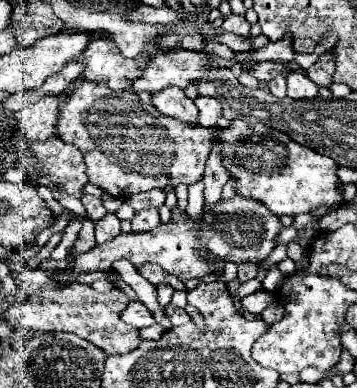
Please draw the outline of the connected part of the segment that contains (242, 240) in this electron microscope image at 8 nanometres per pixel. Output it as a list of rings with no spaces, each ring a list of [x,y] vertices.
[[[235,196],[231,200],[221,200],[211,212],[203,216],[201,222],[193,222],[185,212],[179,212],[179,208],[173,210],[173,218],[169,224],[159,224],[153,232],[143,234],[119,234],[111,242],[99,244],[91,248],[85,254],[75,256],[69,260],[69,266],[63,276],[57,276],[57,284],[69,284],[75,282],[75,276],[87,274],[87,272],[107,272],[109,266],[119,260],[127,258],[135,266],[143,262],[155,262],[163,266],[169,274],[177,276],[179,280],[191,280],[201,278],[211,272],[211,262],[203,260],[199,256],[199,248],[205,246],[209,252],[213,252],[223,262],[235,262],[235,264],[259,264],[263,258],[269,256],[269,252],[275,248],[275,242],[271,238],[265,238],[265,226],[261,224],[261,212],[269,212],[263,204],[251,198]]]

